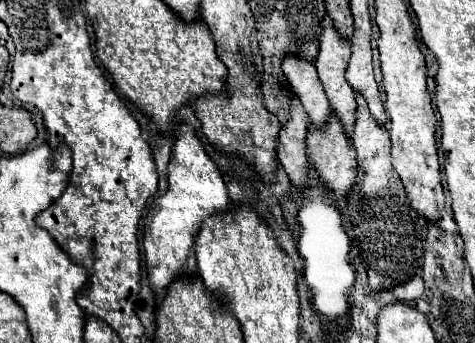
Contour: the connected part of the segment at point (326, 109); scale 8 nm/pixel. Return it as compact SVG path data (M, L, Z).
M288 57L282 63L282 71L288 83L292 85L292 91L296 91L296 97L300 97L304 111L310 115L310 123L316 129L324 129L332 115L332 107L326 99L326 93L318 79L314 63Z

